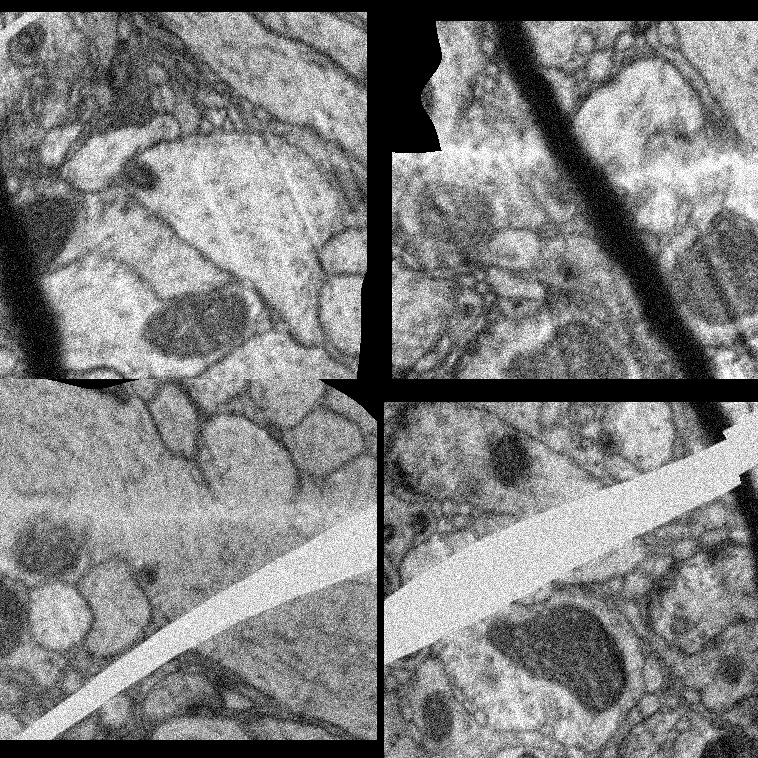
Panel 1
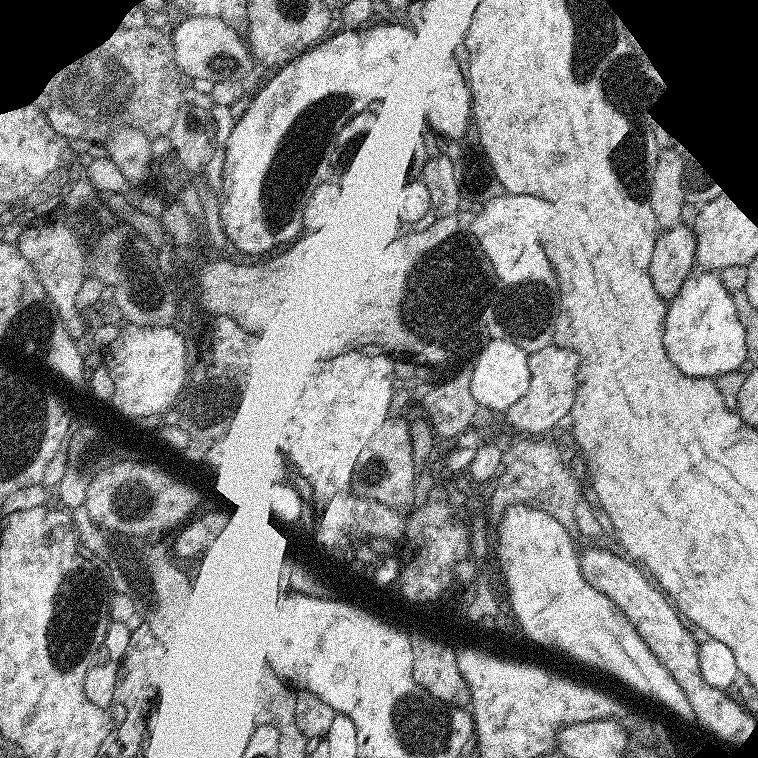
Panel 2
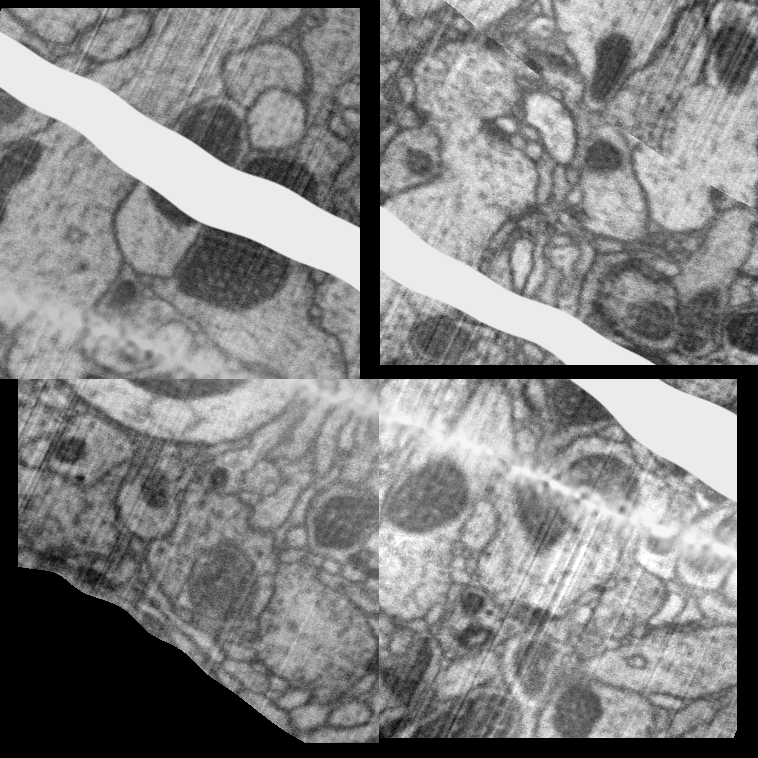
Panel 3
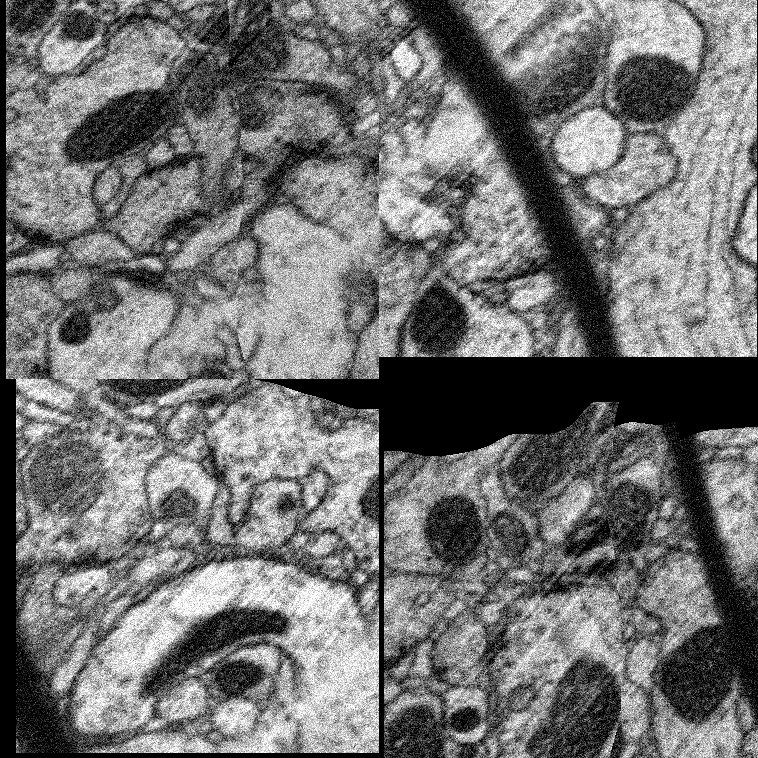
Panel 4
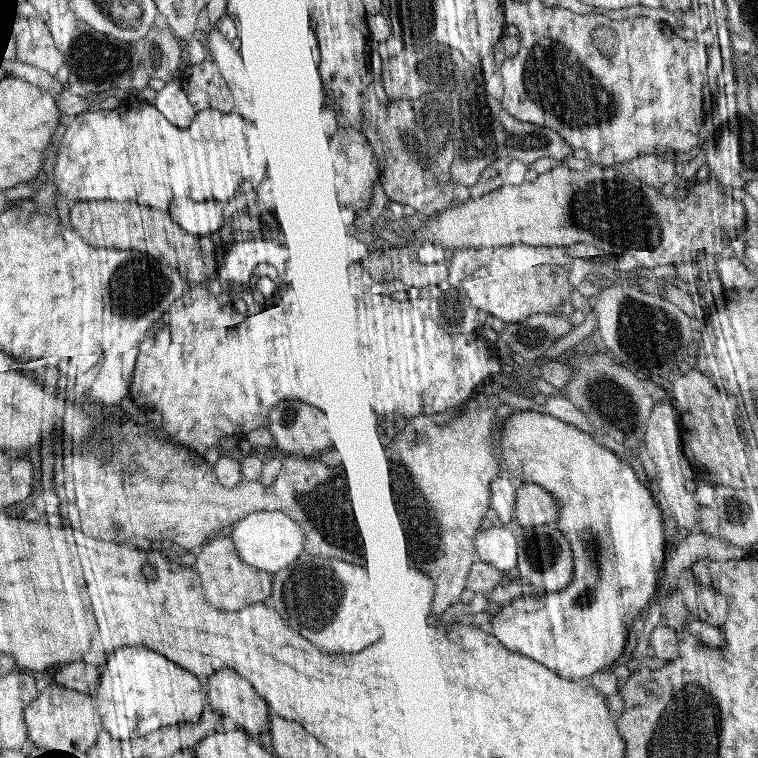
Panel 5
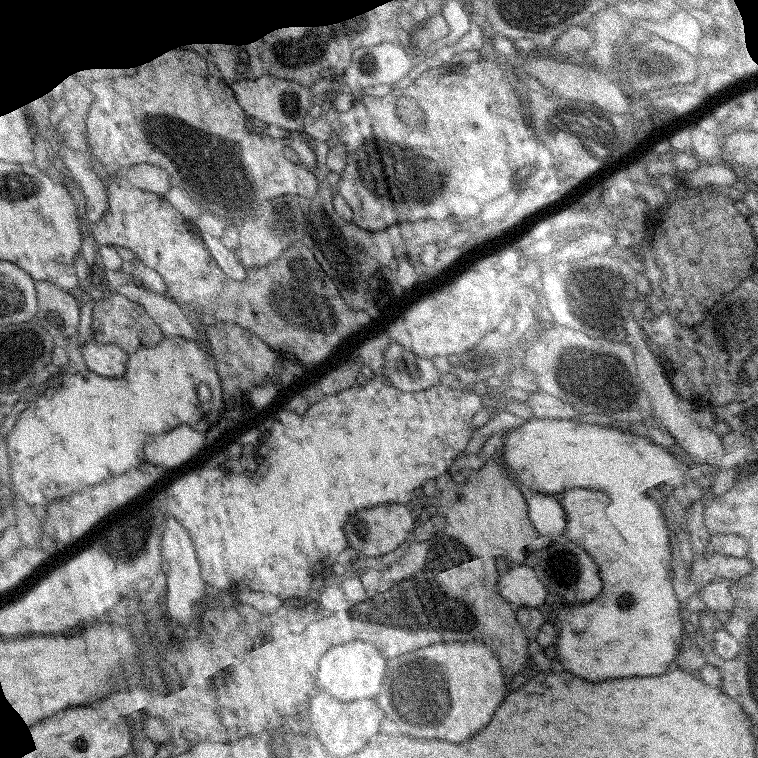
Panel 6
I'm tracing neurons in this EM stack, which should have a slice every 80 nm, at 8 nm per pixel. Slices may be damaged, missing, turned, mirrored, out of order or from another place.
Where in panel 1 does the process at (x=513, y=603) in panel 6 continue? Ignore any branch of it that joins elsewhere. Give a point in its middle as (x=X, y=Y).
(x=658, y=215)

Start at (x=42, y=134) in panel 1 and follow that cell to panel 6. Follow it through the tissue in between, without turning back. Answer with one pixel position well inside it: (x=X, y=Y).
(x=275, y=532)

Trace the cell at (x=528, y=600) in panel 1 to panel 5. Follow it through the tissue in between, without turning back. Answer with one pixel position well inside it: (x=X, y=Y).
(x=653, y=171)

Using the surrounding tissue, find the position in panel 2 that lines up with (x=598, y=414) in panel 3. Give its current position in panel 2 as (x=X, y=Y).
(x=79, y=463)

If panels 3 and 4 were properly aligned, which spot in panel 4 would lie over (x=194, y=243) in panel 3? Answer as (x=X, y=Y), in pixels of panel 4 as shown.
(x=601, y=45)

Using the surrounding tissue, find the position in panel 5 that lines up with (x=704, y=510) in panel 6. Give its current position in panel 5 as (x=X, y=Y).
(x=702, y=567)

